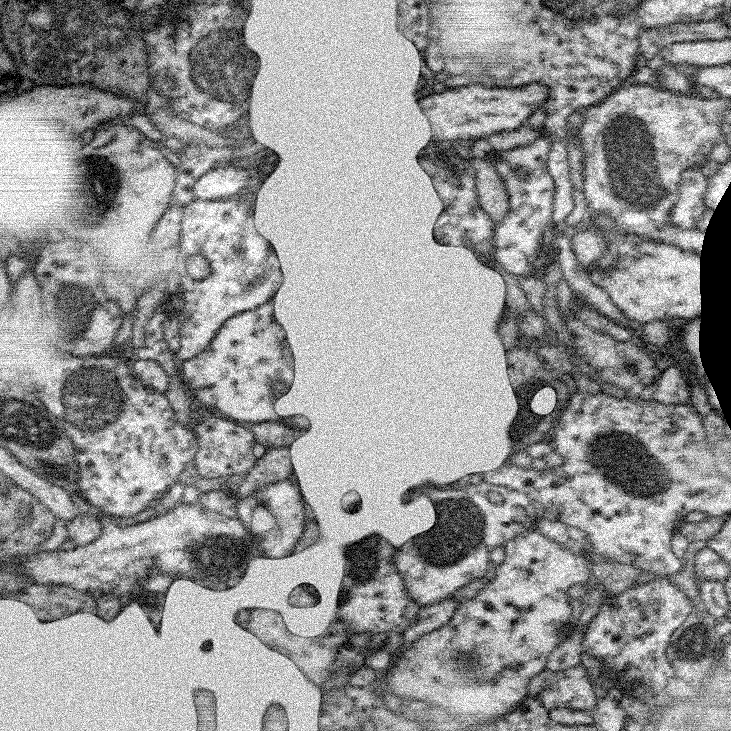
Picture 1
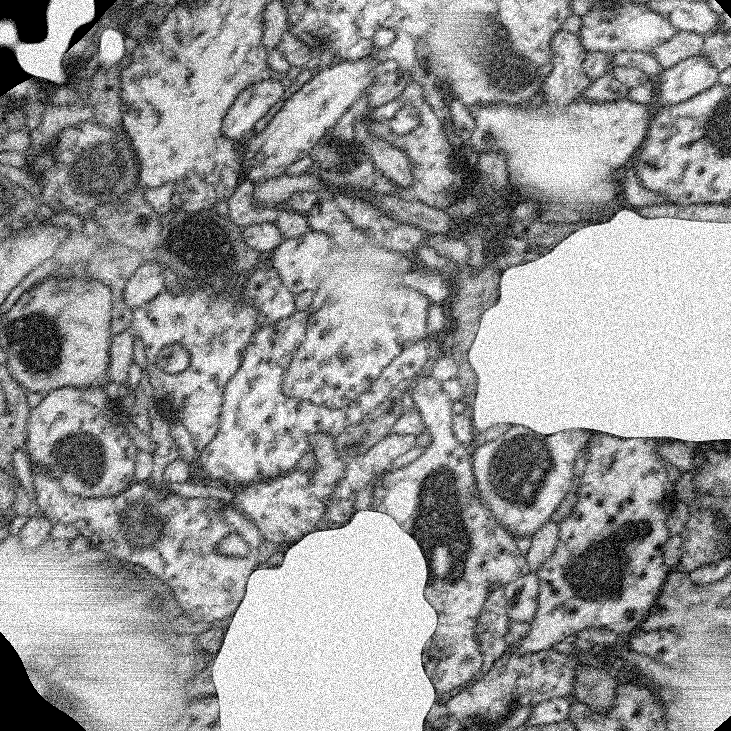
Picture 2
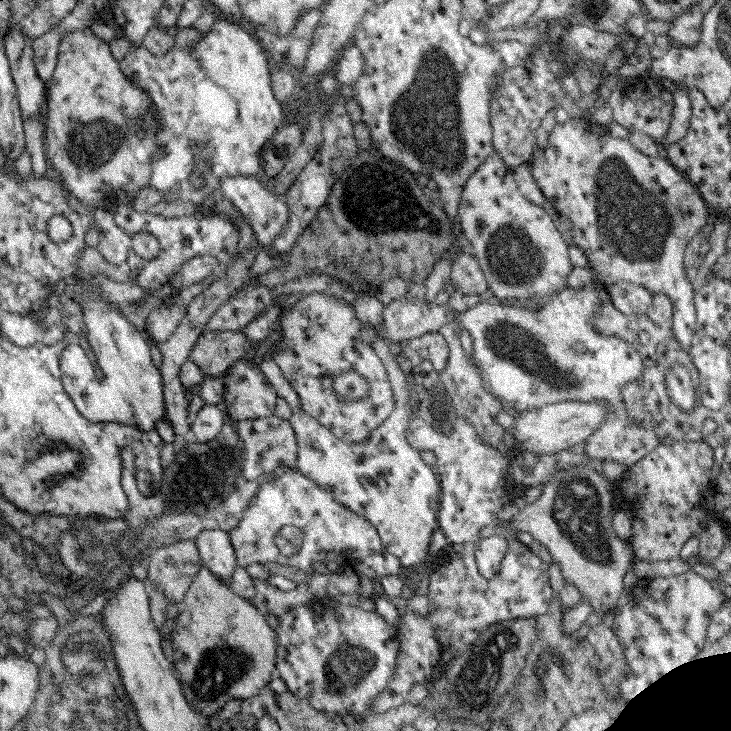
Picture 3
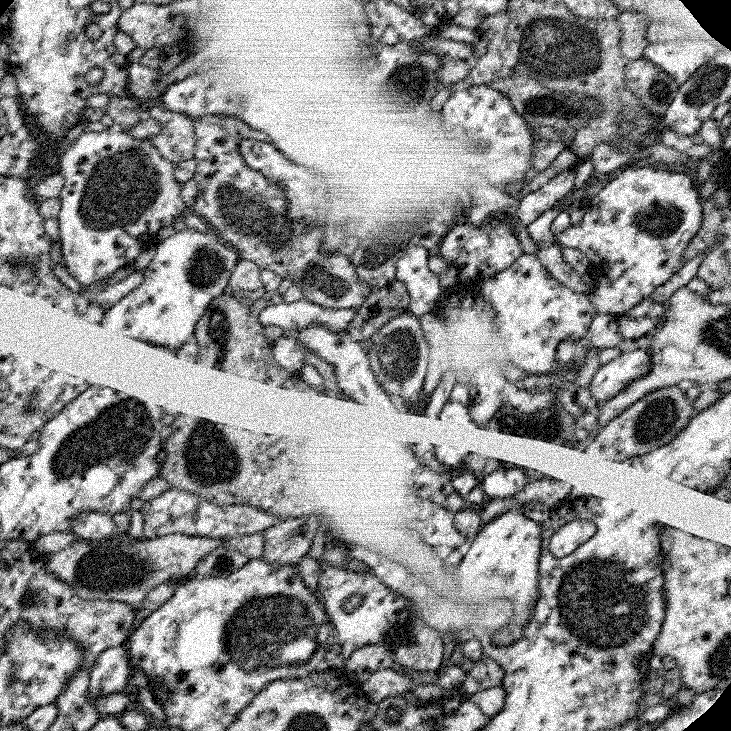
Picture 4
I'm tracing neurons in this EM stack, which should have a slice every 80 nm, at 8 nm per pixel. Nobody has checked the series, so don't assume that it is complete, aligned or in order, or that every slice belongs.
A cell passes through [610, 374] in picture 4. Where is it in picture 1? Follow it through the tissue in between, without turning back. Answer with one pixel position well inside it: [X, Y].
[220, 183]

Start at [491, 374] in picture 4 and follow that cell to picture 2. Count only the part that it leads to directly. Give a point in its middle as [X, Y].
[267, 288]

